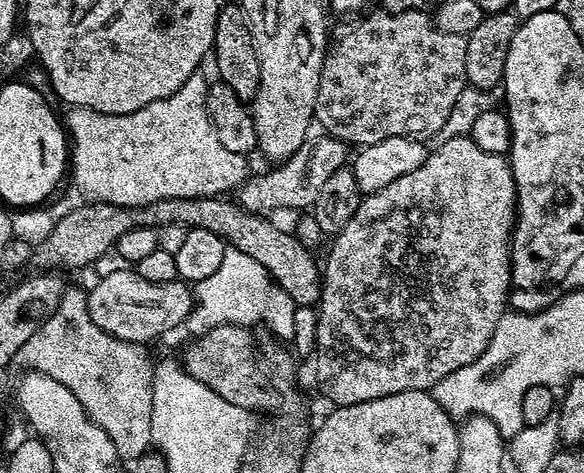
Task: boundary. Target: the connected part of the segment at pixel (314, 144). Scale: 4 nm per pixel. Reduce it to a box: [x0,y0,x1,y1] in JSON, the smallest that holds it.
[236,135,349,215]

